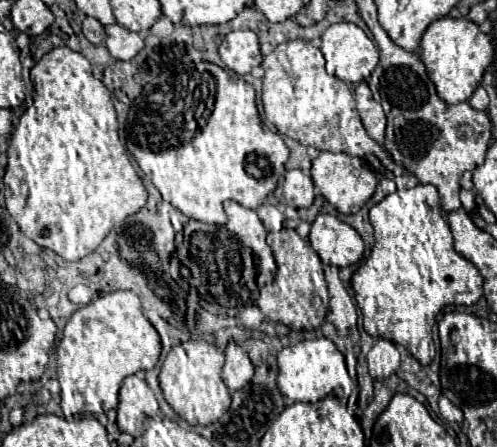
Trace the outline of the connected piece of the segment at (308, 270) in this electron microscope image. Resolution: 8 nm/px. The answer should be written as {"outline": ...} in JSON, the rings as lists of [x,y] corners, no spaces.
{"outline":[[[292,228],[269,232],[266,242],[276,258],[278,272],[274,282],[259,290],[256,306],[262,310],[262,314],[268,320],[282,322],[292,330],[310,330],[320,327],[325,321],[329,294],[318,254]]]}

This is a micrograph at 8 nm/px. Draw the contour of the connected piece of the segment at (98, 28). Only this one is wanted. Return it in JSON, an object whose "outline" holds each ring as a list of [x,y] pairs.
{"outline":[[[84,18],[82,22],[82,32],[84,36],[92,42],[92,44],[102,44],[106,34],[104,34],[104,26],[96,20],[96,18]]]}

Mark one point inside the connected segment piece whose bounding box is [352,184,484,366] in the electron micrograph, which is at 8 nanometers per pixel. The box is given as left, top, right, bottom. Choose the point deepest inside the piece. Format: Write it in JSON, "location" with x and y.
{"location":[413,271]}

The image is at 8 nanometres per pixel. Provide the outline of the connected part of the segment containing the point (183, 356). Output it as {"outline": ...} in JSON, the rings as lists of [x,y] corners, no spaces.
{"outline":[[[188,340],[174,346],[160,370],[160,388],[172,410],[192,426],[206,426],[216,422],[230,408],[230,392],[220,378],[224,366],[224,352],[206,340]]]}

